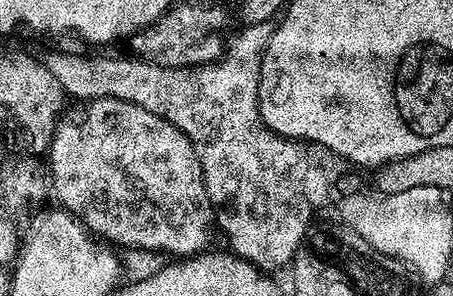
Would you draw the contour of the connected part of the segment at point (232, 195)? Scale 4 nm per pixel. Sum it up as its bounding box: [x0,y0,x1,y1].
[41,22,308,270]

